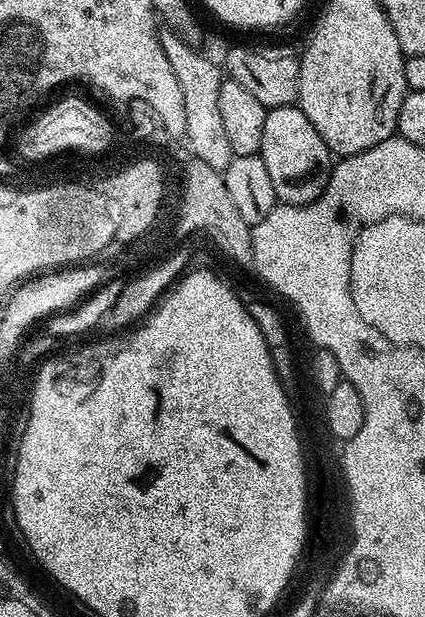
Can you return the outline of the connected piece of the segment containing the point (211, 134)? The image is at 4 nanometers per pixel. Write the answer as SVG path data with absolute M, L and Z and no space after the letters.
M171 28L159 30L159 43L173 64L173 76L177 76L177 85L181 87L181 100L185 100L185 142L191 145L191 154L205 160L209 168L220 172L231 163L232 153L229 148L229 135L221 121L221 84L225 81L222 69L215 67L211 58L206 58L192 43Z

